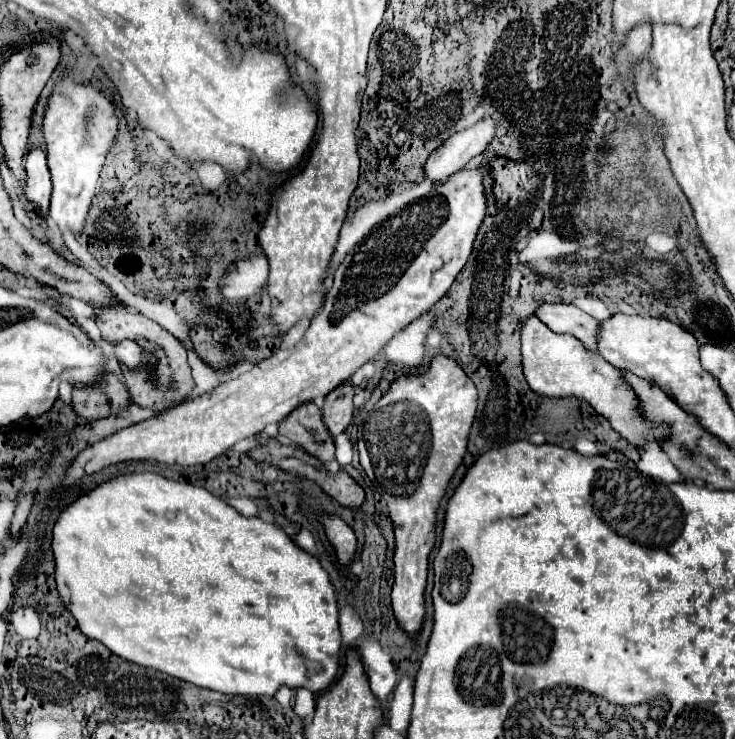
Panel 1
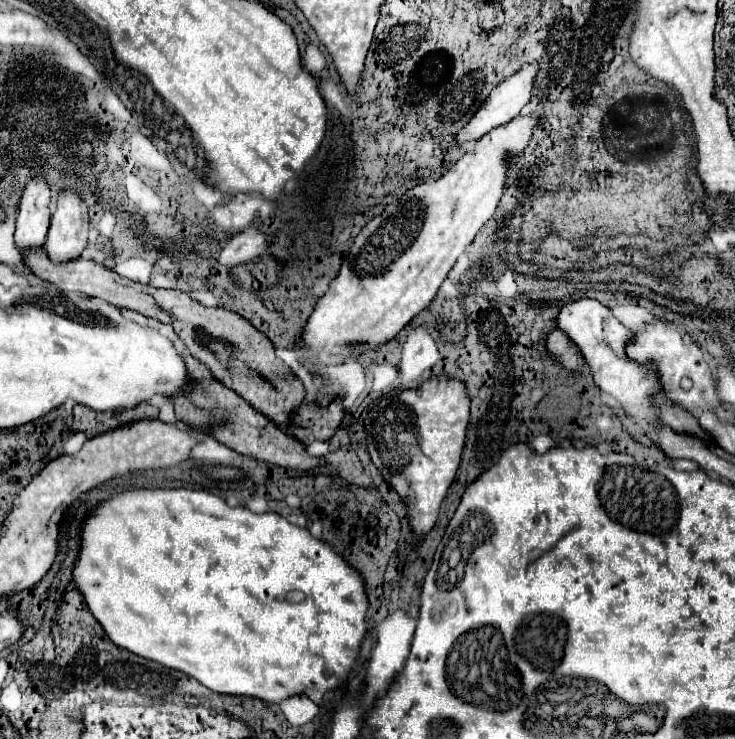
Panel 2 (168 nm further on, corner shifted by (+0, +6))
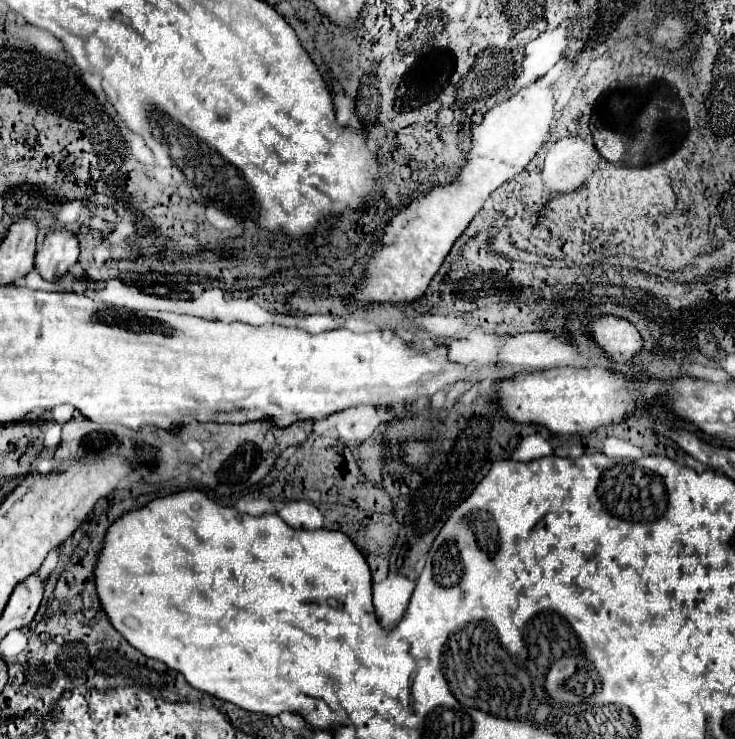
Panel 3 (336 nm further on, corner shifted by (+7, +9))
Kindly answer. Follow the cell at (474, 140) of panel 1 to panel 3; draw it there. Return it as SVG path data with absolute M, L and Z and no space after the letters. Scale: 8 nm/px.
M564 22L558 28L554 28L552 32L538 36L524 48L522 72L506 88L508 96L512 96L512 92L516 92L518 88L534 84L538 78L546 76L546 72L562 58L562 52L568 44L568 28L570 26L572 26L570 22Z

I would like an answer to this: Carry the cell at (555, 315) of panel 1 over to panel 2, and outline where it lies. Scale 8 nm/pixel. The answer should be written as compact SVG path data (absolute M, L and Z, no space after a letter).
M595 299L573 301L561 309L557 323L559 329L567 333L579 347L597 387L615 397L631 419L635 419L641 425L665 425L677 433L687 433L705 443L713 443L713 439L701 429L701 425L691 413L687 413L685 409L681 409L679 405L675 405L665 397L655 365L653 363L641 365L627 357L625 347L633 339L633 333L605 305L601 305Z

